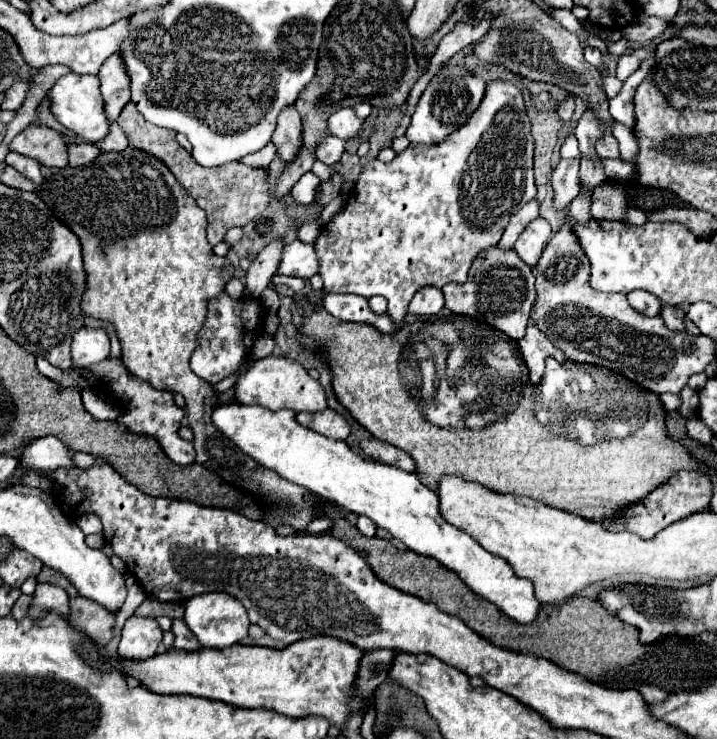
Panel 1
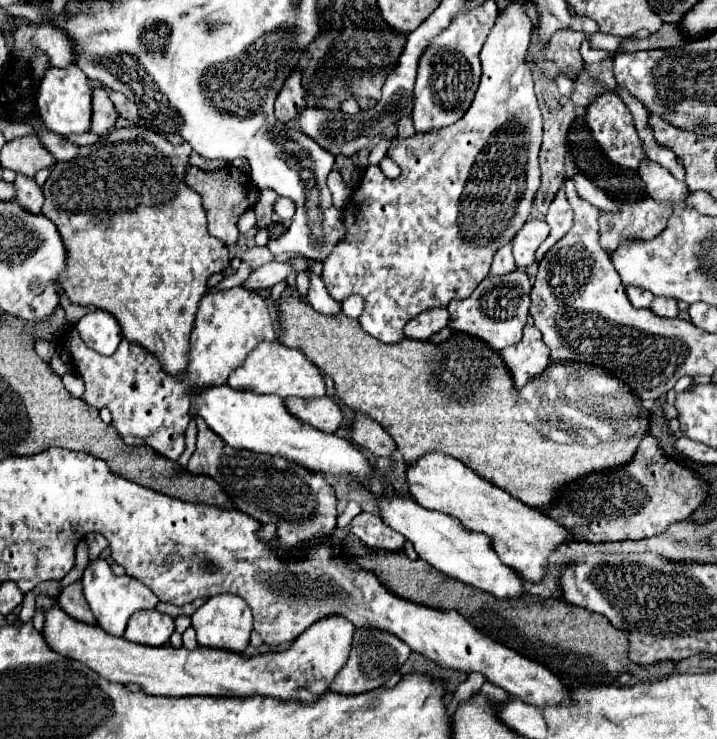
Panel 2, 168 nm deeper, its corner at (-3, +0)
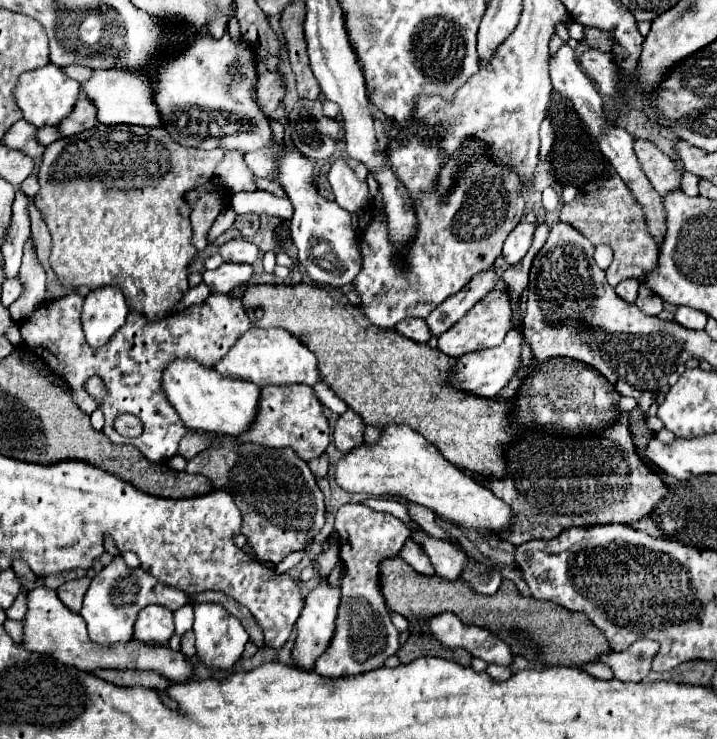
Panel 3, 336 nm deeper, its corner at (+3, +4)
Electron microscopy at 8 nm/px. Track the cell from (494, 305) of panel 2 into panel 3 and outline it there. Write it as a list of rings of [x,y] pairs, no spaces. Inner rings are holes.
[[[492,289],[484,299],[480,299],[458,323],[438,337],[438,349],[450,357],[462,357],[472,351],[498,347],[506,333],[512,329],[512,301],[506,289]]]

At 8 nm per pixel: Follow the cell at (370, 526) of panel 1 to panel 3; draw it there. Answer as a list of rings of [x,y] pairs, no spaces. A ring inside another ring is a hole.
[[[346,503],[336,511],[336,531],[340,535],[340,559],[346,565],[348,573],[342,581],[342,603],[338,609],[338,631],[326,649],[326,653],[318,659],[314,671],[322,677],[338,679],[338,677],[354,677],[362,675],[366,671],[374,671],[384,667],[384,661],[398,653],[400,649],[400,633],[392,625],[388,607],[384,603],[384,597],[378,587],[378,563],[388,557],[396,557],[404,545],[404,541],[410,537],[410,527],[396,519],[390,513],[378,513],[372,511],[360,503]]]

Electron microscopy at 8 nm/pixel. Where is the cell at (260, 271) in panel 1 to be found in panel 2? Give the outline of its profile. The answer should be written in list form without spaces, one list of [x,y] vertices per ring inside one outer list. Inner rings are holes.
[[[252,247],[246,253],[242,253],[240,259],[246,261],[252,269],[258,269],[258,267],[270,263],[274,259],[274,255],[268,251],[268,247]]]

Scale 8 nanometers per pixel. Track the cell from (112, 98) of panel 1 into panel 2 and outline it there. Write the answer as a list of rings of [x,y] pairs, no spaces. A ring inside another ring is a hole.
[[[104,89],[92,91],[92,127],[90,133],[104,135],[108,133],[118,119],[118,113],[114,109],[114,103],[110,101],[108,93]]]

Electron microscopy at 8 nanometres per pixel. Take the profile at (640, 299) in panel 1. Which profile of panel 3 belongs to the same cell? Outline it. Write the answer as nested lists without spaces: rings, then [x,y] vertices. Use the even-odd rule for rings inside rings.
[[[626,279],[622,281],[618,287],[616,287],[616,293],[628,301],[628,303],[634,303],[636,297],[638,297],[638,289],[640,289],[640,281],[638,279]]]

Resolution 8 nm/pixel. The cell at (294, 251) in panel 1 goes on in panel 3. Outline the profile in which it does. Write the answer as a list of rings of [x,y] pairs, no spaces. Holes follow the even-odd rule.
[[[222,263],[214,271],[204,271],[204,283],[210,287],[210,291],[218,293],[230,293],[240,285],[246,285],[252,277],[254,269],[252,265],[238,265],[238,263]]]

